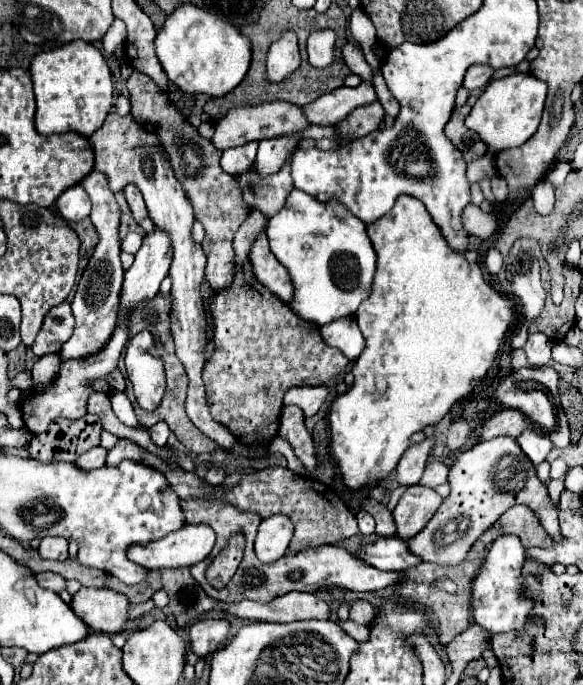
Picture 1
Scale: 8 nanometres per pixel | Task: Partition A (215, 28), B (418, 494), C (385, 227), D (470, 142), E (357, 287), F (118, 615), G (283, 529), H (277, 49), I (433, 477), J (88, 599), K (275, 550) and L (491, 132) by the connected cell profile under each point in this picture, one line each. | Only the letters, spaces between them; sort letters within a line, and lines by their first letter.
A
B
C
D
E
F J
G K
H
I
L

